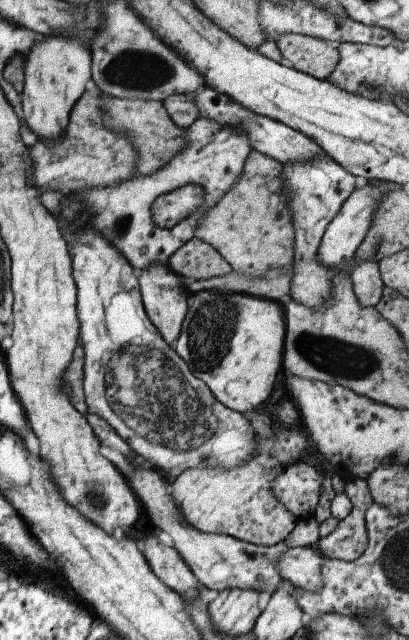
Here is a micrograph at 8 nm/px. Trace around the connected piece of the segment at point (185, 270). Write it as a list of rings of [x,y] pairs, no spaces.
[[[200,238],[188,240],[167,262],[173,273],[185,278],[210,279],[229,273],[229,264],[221,253]]]

